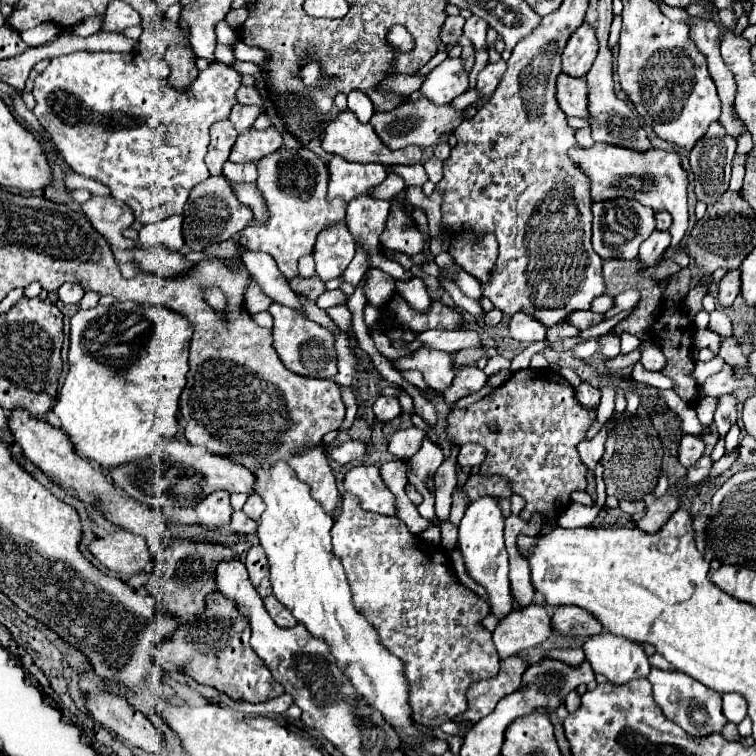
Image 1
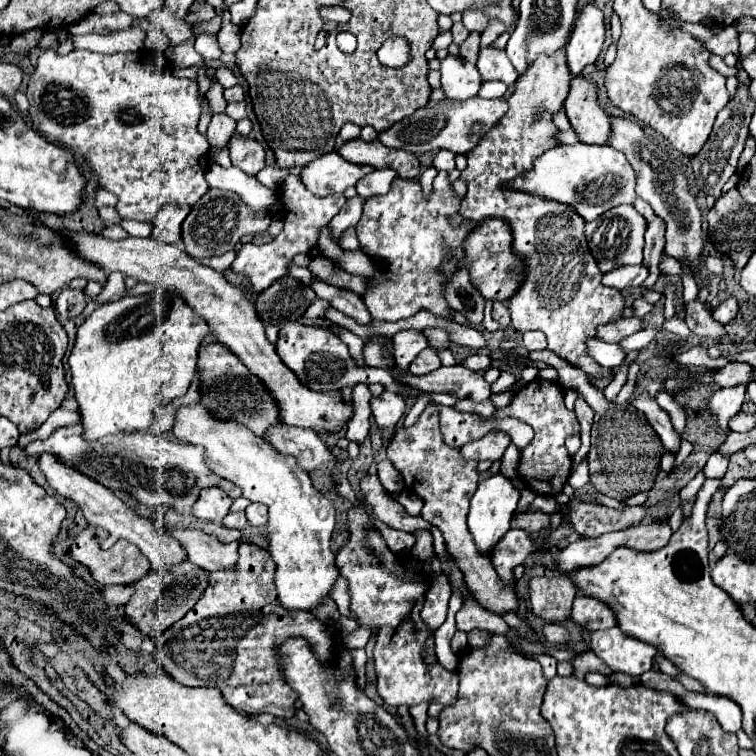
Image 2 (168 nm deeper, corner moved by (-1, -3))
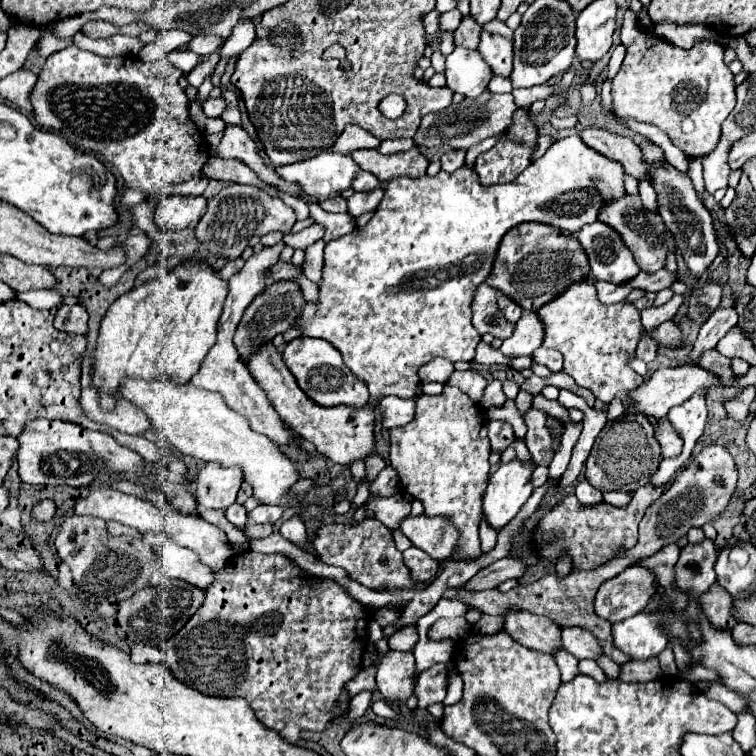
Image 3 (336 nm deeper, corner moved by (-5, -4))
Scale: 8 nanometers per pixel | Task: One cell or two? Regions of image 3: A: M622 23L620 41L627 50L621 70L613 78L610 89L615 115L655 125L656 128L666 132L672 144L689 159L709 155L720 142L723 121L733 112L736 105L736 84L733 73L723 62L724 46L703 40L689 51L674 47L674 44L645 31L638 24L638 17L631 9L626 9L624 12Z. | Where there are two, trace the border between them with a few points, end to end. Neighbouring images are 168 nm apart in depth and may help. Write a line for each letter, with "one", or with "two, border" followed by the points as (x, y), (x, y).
A: one

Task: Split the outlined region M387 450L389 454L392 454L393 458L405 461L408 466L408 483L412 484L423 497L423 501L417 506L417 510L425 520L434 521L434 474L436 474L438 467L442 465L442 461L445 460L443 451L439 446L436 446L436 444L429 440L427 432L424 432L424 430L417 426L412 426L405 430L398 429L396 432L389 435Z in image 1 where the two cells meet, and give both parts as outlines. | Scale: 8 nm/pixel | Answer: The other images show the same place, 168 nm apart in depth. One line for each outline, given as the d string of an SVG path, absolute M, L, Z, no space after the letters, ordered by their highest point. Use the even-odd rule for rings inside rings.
M417 426L405 430L398 429L388 436L387 450L395 459L410 460L422 447L425 437L427 437L427 432Z
M425 437L418 453L405 461L408 466L408 483L423 497L417 510L428 521L434 521L435 518L434 474L443 460L445 459L441 448Z

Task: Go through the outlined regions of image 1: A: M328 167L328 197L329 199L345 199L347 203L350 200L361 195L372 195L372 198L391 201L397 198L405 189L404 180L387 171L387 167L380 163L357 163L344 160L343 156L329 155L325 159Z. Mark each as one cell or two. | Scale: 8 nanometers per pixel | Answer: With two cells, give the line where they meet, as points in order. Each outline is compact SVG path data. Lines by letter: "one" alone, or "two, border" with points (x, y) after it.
A: two, border (388, 171), (383, 180), (369, 190), (370, 193)

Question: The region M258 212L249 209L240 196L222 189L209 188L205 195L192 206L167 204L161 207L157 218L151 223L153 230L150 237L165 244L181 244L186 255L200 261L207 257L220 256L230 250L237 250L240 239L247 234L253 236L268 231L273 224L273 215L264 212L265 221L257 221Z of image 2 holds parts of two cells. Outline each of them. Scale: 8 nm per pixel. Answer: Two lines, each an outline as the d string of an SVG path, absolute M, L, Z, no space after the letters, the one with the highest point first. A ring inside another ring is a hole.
M209 188L195 205L190 206L190 213L182 224L181 245L186 255L197 261L223 255L232 249L237 250L239 240L244 235L255 236L264 233L273 224L273 215L269 212L262 214L265 221L257 221L257 217L260 217L260 214L249 209L249 206L241 201L240 196L222 189Z
M167 204L161 207L157 218L151 223L153 230L150 237L165 244L181 244L182 224L190 213L190 206Z

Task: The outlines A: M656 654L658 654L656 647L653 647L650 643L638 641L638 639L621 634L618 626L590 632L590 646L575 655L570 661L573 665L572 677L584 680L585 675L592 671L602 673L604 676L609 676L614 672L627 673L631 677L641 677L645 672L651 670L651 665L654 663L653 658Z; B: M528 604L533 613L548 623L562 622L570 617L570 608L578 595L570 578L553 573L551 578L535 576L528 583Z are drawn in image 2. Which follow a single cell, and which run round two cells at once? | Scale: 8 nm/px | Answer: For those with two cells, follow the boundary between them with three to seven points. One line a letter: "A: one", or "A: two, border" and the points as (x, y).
A: two, border (588, 648), (601, 660), (611, 672)
B: one

